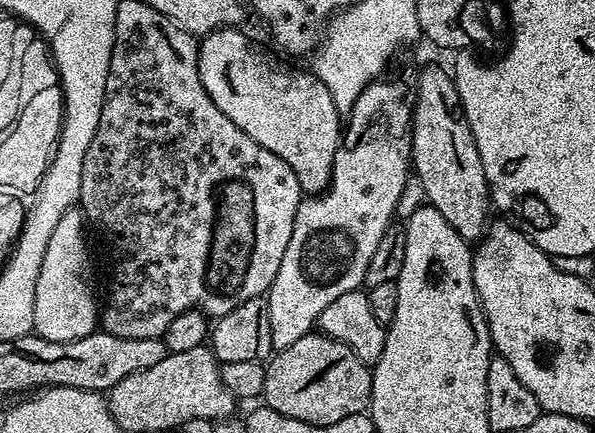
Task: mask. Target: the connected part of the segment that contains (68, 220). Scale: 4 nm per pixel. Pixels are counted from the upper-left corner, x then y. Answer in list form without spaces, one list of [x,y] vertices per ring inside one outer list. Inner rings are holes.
[[[80,210],[63,213],[51,241],[47,241],[47,253],[43,253],[43,265],[39,265],[39,281],[35,281],[35,309],[33,331],[47,341],[75,341],[87,337],[99,327],[99,295],[93,292],[93,271],[89,268],[89,247],[85,244],[87,220]]]

